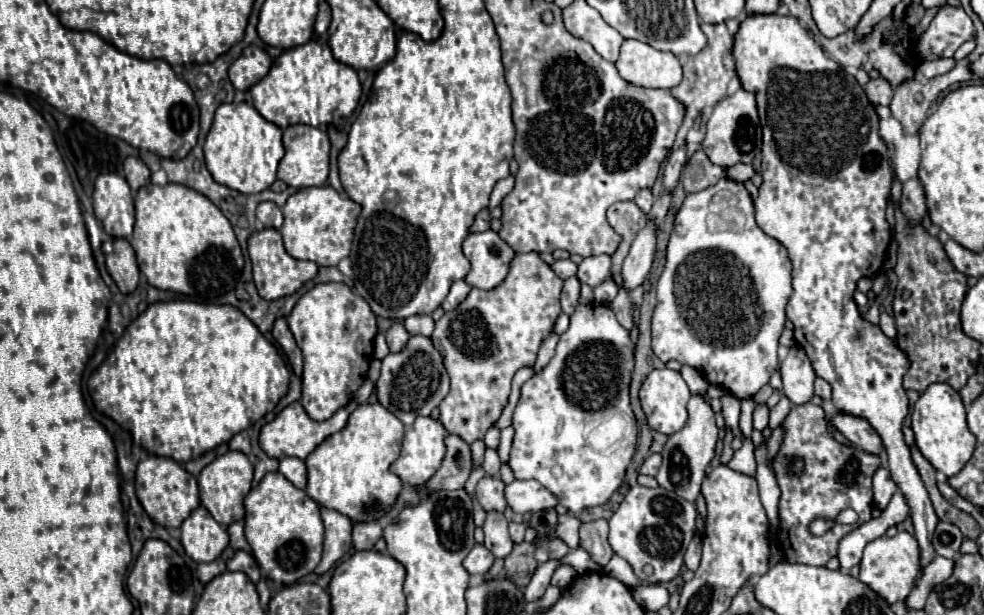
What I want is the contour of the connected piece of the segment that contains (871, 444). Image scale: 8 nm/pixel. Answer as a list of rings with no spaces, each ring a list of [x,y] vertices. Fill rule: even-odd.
[[[836,414],[832,418],[832,424],[856,446],[870,454],[882,454],[882,438],[878,438],[876,430],[862,418],[848,416],[848,414]]]

